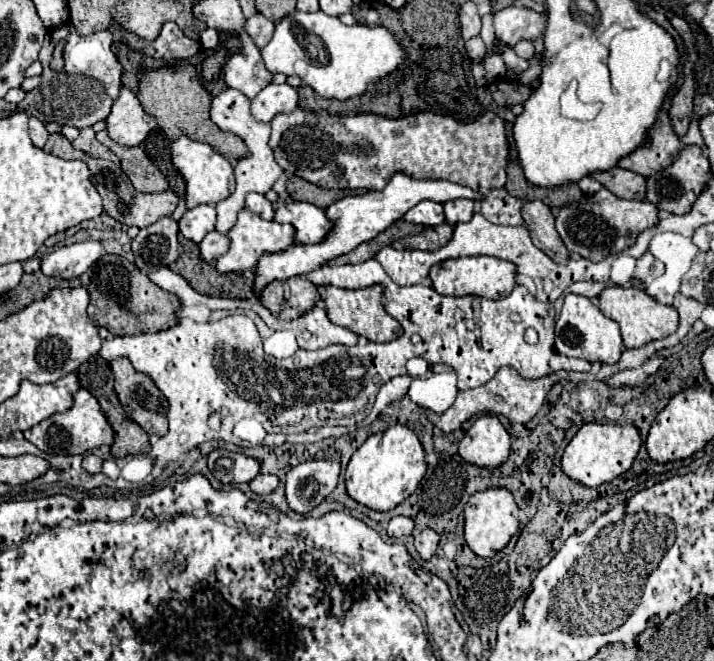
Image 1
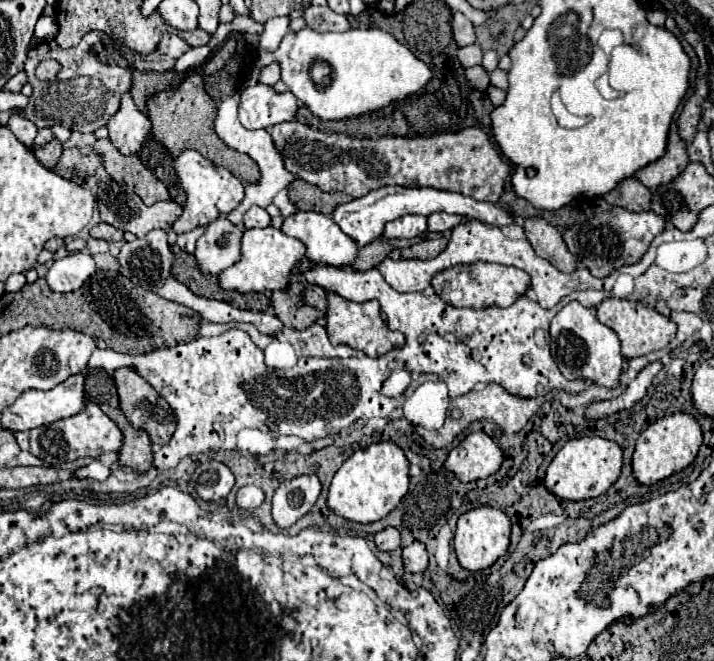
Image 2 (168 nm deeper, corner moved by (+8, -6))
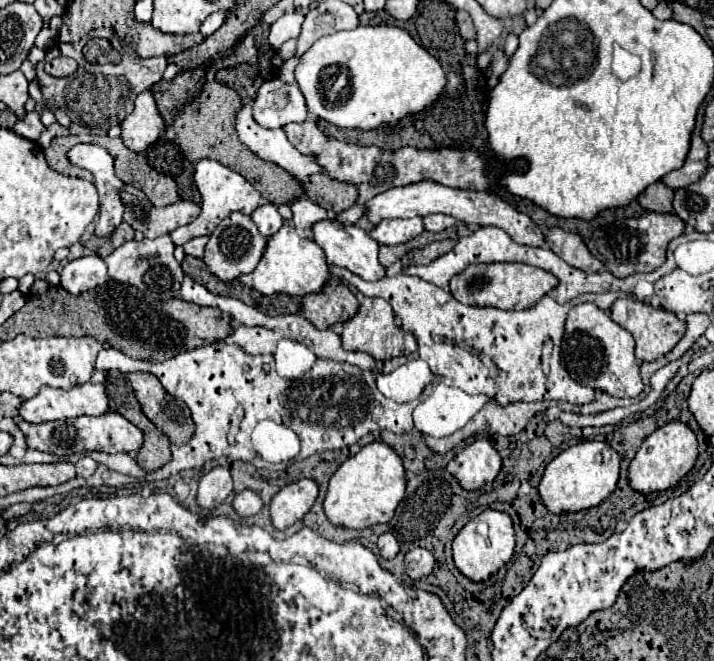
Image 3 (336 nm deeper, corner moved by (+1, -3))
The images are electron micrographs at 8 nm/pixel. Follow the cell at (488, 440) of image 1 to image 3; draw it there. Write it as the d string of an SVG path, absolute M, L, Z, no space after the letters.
M480 437L474 443L466 445L446 465L446 469L468 491L480 489L484 483L494 481L500 467L502 467L502 457L486 437Z

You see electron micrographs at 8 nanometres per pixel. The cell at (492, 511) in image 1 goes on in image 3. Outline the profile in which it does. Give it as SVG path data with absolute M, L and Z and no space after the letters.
M484 511L468 521L452 543L456 567L472 581L484 581L502 569L514 555L514 525L508 513L502 511Z

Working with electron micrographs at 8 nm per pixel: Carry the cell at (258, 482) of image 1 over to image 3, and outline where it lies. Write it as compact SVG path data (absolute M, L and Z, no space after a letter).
M246 489L246 491L242 491L242 493L238 493L234 497L234 503L232 505L234 505L234 509L236 509L236 513L240 517L250 517L250 515L258 513L264 503L262 503L262 497L258 493Z

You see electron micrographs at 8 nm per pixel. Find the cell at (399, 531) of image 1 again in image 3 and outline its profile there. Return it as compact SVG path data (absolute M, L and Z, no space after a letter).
M382 533L380 537L378 537L378 549L380 549L380 555L384 557L384 559L392 559L392 557L396 557L396 553L400 551L400 543L398 543L398 539L392 535L392 533Z

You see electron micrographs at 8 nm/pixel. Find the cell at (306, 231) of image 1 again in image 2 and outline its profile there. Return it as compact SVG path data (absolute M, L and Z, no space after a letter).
M297 212L289 218L285 218L283 228L281 228L287 236L293 236L297 240L301 240L307 246L307 260L315 262L315 264L325 264L325 266L335 266L335 268L343 268L343 266L351 266L353 260L357 258L359 252L359 244L347 236L331 216L321 214L321 212Z

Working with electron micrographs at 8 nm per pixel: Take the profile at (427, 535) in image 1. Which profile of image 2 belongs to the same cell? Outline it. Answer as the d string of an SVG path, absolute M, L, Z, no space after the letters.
M413 542L413 544L405 546L403 548L403 564L405 564L405 572L411 572L411 574L423 572L427 568L427 550L425 550L425 544Z

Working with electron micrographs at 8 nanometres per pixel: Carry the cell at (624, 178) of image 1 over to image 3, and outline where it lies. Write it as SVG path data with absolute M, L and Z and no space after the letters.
M656 181L648 185L636 199L638 203L648 211L658 213L672 213L672 189L668 189L662 181Z

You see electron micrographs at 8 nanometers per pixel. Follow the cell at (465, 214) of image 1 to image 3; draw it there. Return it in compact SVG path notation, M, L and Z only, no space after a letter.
M438 213L438 215L428 215L428 217L424 217L424 227L426 227L426 231L438 233L438 231L444 231L444 229L448 229L448 227L452 227L452 225L456 225L456 219L450 217L450 215Z

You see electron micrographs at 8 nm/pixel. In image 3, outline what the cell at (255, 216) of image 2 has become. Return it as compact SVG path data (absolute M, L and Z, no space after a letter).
M264 201L264 203L252 213L252 221L256 223L258 231L260 231L264 237L270 237L272 233L276 233L276 231L282 227L282 223L284 223L284 219L280 217L276 205L274 205L274 203L268 203L268 201Z

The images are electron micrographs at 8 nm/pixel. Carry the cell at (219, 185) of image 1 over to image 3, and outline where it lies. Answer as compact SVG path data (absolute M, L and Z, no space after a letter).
M202 159L202 161L198 161L198 163L194 165L194 169L196 169L196 171L194 171L194 183L196 183L200 195L202 195L202 203L200 203L202 211L200 211L200 215L198 215L190 225L182 225L182 227L178 227L178 229L174 229L174 231L170 233L174 245L184 245L186 241L190 241L190 239L194 239L194 237L210 235L212 229L216 229L216 225L218 225L224 217L228 217L230 213L240 211L240 213L250 215L250 213L262 203L260 193L258 193L240 173L228 169L226 165L222 165L222 163L218 163L218 161L212 161L212 159Z

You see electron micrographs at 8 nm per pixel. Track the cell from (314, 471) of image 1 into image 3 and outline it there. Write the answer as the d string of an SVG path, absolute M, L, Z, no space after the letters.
M300 479L282 487L272 503L270 503L270 517L276 529L286 529L300 521L314 505L318 497L318 483L314 479Z

